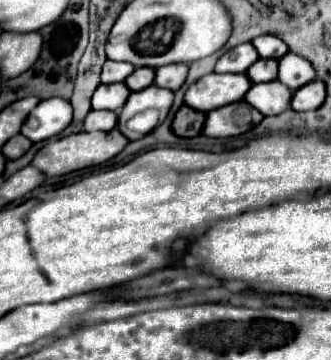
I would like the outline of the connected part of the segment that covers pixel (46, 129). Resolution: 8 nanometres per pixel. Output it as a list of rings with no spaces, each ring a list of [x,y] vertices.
[[[51,97],[41,101],[29,113],[29,119],[21,127],[21,133],[33,143],[45,141],[59,135],[65,127],[69,127],[71,119],[73,119],[71,103],[61,97]]]

